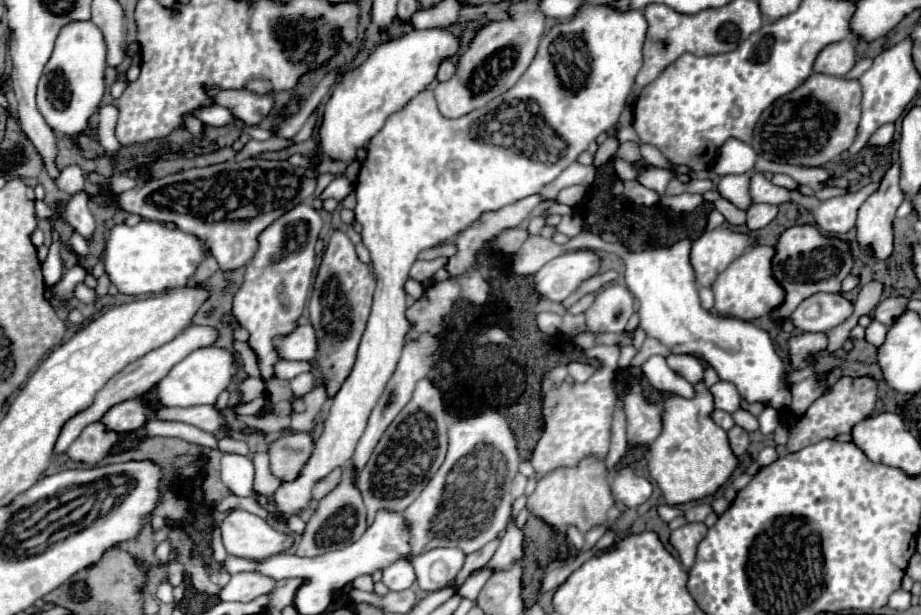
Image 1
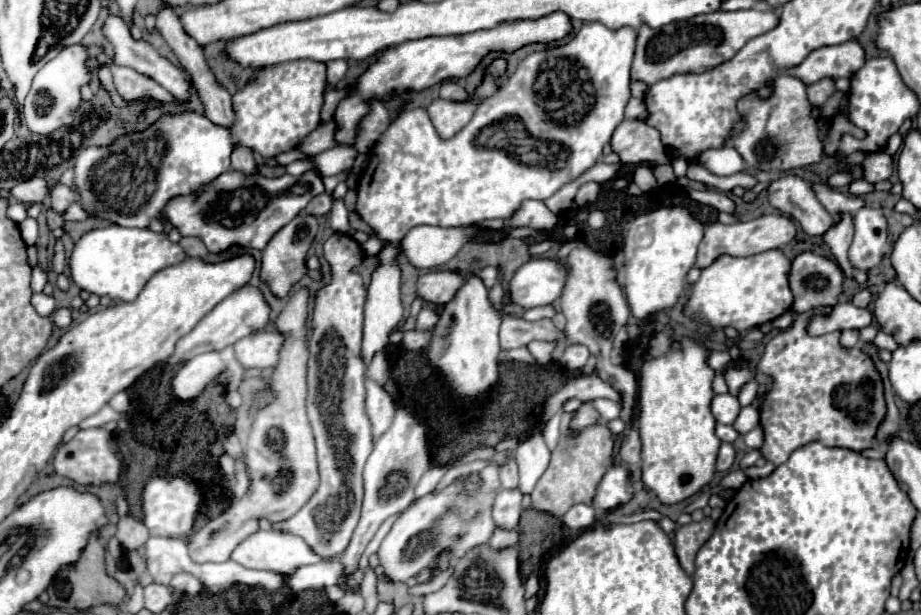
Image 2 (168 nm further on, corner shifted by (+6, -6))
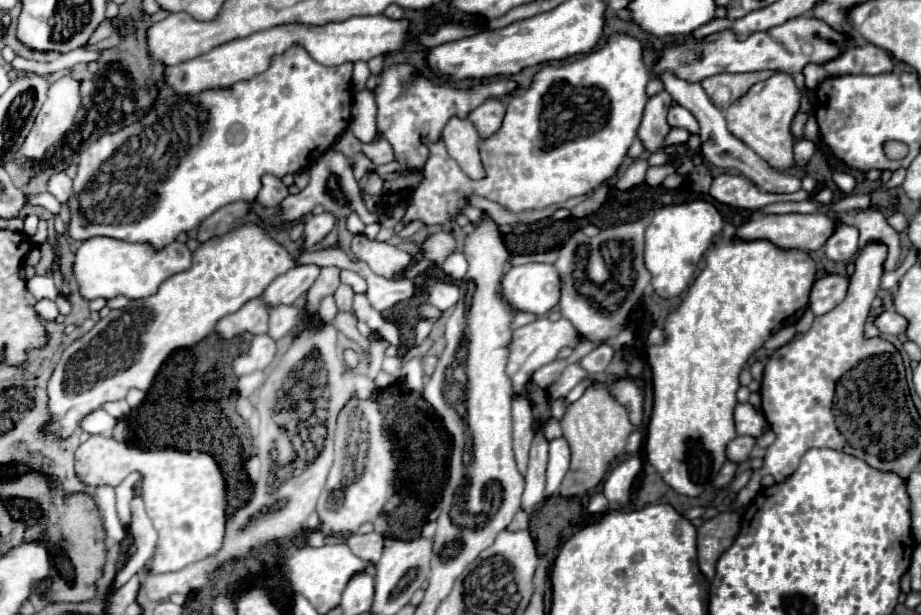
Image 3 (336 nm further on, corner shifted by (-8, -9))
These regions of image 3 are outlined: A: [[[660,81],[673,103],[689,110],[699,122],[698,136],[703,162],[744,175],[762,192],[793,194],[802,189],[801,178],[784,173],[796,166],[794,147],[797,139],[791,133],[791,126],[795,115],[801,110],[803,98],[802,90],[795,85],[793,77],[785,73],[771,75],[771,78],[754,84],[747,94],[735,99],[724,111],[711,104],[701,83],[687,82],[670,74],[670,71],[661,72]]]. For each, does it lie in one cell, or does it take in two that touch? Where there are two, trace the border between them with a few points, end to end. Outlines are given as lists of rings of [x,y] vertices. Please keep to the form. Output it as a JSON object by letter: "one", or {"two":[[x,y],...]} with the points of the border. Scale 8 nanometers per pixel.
{"A":{"two":[[724,111],[723,117],[727,128],[772,167],[783,172]]}}

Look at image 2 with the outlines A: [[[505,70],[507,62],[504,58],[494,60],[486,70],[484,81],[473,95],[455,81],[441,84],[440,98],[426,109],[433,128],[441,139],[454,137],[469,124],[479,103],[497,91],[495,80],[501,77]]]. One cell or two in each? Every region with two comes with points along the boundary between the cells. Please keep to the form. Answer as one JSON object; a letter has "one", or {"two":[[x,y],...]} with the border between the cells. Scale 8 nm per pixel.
{"A":{"two":[[473,95],[461,101],[439,98]]}}

